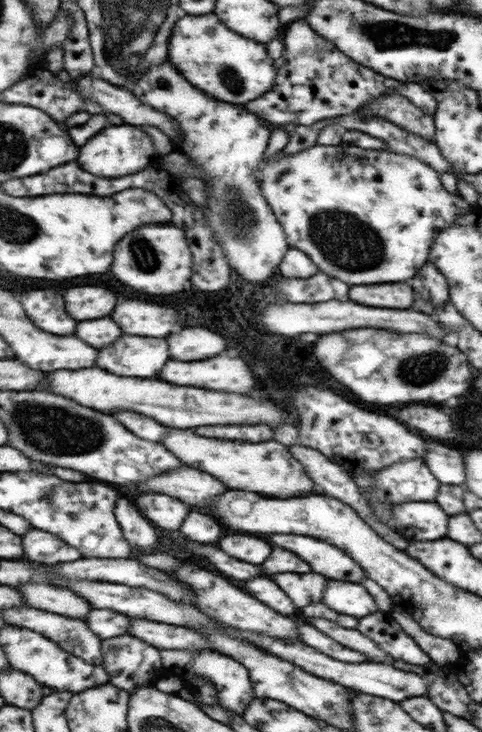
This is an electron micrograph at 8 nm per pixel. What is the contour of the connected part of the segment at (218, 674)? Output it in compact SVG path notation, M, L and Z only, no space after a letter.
M160 650L162 653L163 667L166 670L173 670L184 676L199 676L204 680L210 680L219 692L220 705L225 710L230 710L234 714L242 716L244 710L248 708L248 704L254 700L254 690L252 690L252 682L248 670L222 654L216 652L186 652L186 650Z

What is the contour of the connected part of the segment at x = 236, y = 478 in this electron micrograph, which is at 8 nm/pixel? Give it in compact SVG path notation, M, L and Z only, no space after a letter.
M168 430L162 442L169 450L176 452L180 460L188 466L198 468L202 472L212 474L222 480L228 488L258 492L262 496L274 498L300 498L308 496L315 486L315 481L304 472L304 466L288 452L288 448L280 442L262 442L262 444L246 444L246 442L226 442L226 440L208 440L196 436L192 430Z

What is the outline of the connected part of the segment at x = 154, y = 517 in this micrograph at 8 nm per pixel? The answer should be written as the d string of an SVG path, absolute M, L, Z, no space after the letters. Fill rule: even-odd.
M144 494L136 500L136 504L144 512L144 516L148 516L148 520L172 532L180 530L186 514L190 512L190 506L166 494Z

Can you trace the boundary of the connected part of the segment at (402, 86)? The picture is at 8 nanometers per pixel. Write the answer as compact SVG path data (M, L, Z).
M305 22L291 23L282 38L284 50L282 56L275 60L278 69L275 86L266 95L244 105L244 108L264 120L268 127L323 123L326 118L355 113L364 104L374 102L391 92L398 92L425 114L436 117L438 100L432 90L424 89L420 83L407 83L386 77L358 64L338 50L332 41L316 34Z

